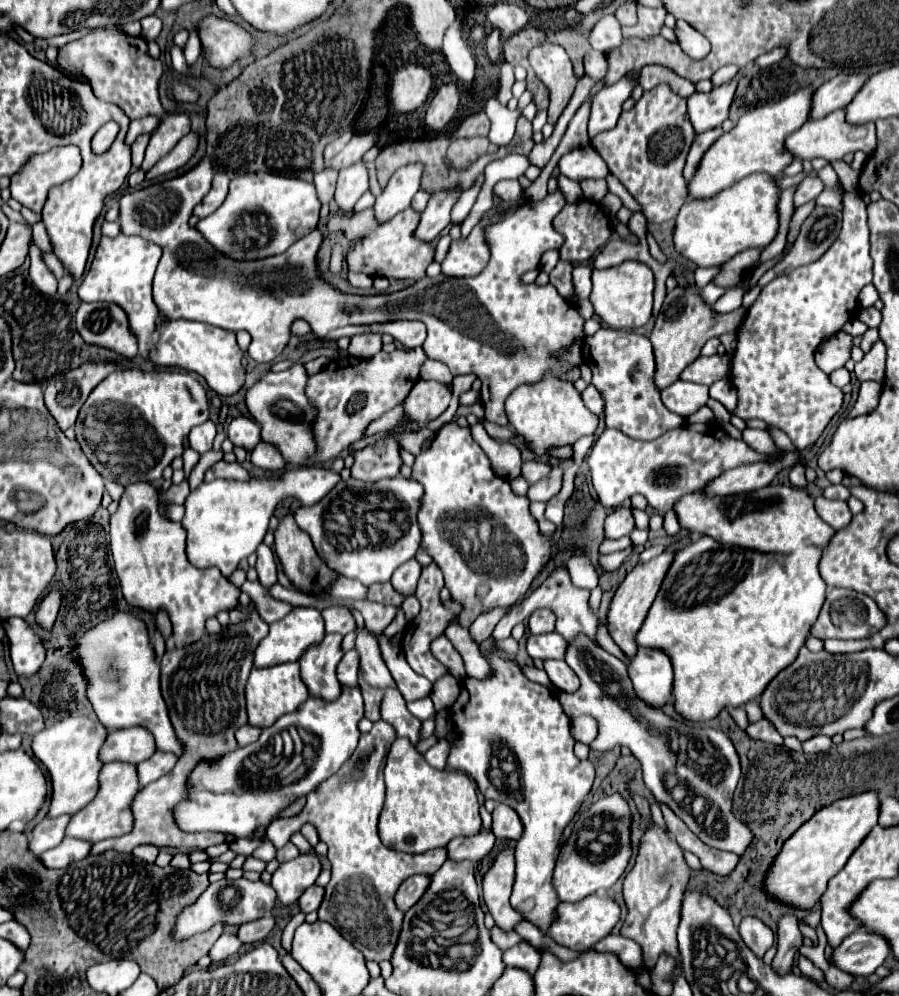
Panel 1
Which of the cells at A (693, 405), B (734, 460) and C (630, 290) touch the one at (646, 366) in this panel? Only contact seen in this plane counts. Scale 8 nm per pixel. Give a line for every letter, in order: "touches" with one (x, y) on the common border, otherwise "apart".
A: touches (668, 408)
B: touches (641, 439)
C: touches (621, 329)

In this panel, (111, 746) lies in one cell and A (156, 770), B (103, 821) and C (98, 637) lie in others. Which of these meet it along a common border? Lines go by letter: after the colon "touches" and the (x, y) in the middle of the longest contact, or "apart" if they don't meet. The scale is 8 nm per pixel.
A: touches (146, 758)
B: touches (120, 762)
C: touches (142, 727)

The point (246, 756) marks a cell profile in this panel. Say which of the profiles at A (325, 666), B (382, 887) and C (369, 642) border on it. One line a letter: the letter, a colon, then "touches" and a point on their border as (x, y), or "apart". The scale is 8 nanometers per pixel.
A: touches (327, 700)
B: touches (340, 766)
C: touches (362, 699)

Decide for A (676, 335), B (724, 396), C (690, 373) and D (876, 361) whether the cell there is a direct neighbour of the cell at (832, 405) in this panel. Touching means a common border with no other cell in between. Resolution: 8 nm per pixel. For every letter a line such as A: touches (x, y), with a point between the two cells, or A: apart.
A: touches (742, 320)
B: touches (736, 392)
C: touches (729, 366)
D: apart

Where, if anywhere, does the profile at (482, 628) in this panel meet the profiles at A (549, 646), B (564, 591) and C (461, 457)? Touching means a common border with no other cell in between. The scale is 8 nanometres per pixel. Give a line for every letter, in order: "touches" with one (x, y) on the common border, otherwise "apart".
A: apart
B: touches (498, 621)
C: touches (487, 612)

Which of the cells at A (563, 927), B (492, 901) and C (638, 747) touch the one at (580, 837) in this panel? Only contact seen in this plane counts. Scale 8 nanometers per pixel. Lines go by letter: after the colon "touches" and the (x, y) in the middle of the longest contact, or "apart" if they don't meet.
A: touches (583, 897)
B: apart
C: apart

